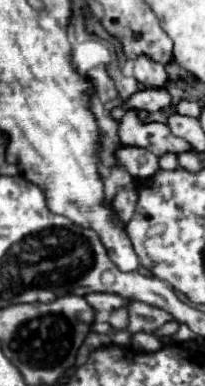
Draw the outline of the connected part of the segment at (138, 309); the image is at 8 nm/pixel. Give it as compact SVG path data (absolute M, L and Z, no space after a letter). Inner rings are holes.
M131 301L127 305L127 309L129 309L129 327L125 331L113 335L113 343L115 345L127 345L131 335L135 335L139 331L153 333L163 323L173 321L171 313L167 313L167 311L159 309L159 307L151 307L147 303L141 303L141 301Z

